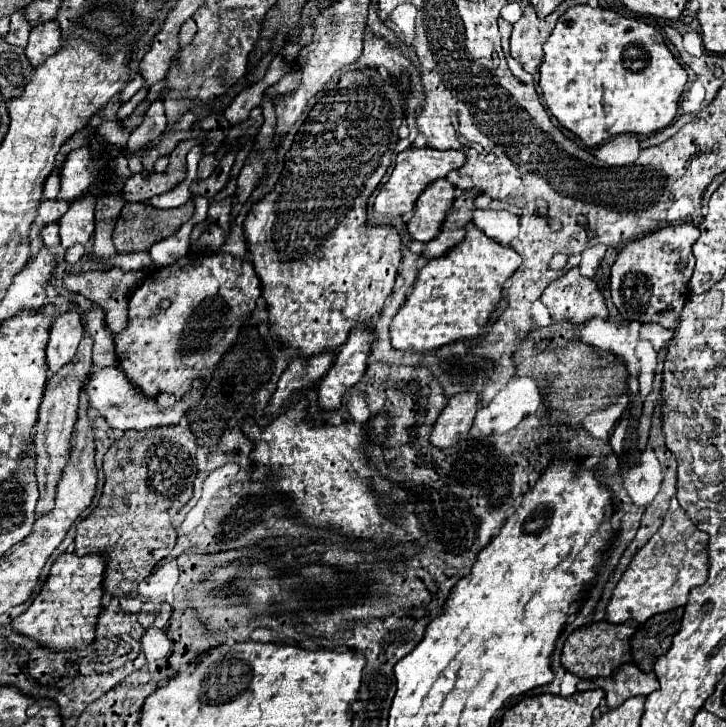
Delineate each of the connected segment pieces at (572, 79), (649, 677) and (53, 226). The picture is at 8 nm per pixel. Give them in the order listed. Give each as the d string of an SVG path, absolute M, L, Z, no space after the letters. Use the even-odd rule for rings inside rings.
M577 5L567 9L549 39L543 45L543 63L539 67L539 87L543 91L545 105L555 119L575 133L589 149L601 145L613 135L651 135L673 123L679 107L679 97L687 83L685 69L667 49L663 35L637 19L621 17L619 13L603 7Z
M633 663L621 665L621 669L617 669L617 673L613 673L613 677L597 681L597 683L605 689L605 699L607 699L609 709L619 707L629 697L635 697L635 695L647 697L649 693L659 689L657 675L643 673Z
M49 223L41 229L41 239L45 247L57 247L59 245L59 223Z

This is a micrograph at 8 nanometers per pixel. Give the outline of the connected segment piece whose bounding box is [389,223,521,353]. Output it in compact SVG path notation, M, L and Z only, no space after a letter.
M473 223L465 225L465 239L419 271L413 293L391 321L391 345L409 353L425 353L457 339L479 337L501 299L503 283L519 265L521 255L517 251L489 239Z

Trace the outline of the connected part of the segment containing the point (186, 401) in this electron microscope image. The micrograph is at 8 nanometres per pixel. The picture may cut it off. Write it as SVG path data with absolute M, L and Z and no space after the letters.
M97 367L91 373L91 377L87 379L87 385L85 385L85 393L89 397L91 407L95 407L101 413L101 417L107 419L109 427L121 429L121 431L127 431L127 429L145 431L145 429L155 429L155 427L165 427L165 425L177 425L183 419L185 411L197 405L201 391L203 391L203 385L201 385L201 381L197 381L193 385L193 391L189 393L189 397L183 397L183 401L177 401L175 407L169 409L169 411L159 411L157 405L155 405L155 399L143 397L129 383L129 379L125 377L125 373L119 367Z

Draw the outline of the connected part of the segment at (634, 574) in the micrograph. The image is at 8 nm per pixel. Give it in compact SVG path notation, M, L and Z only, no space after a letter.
M671 499L671 507L665 515L661 529L649 539L649 543L633 557L627 571L619 579L607 605L609 623L625 623L629 619L645 623L657 613L665 613L687 603L689 591L707 581L707 533L699 531L679 507L677 499Z

